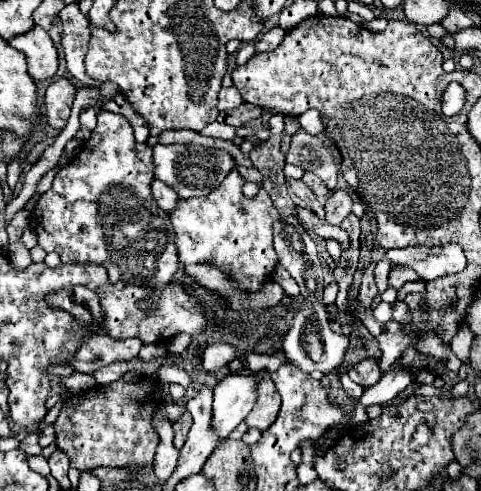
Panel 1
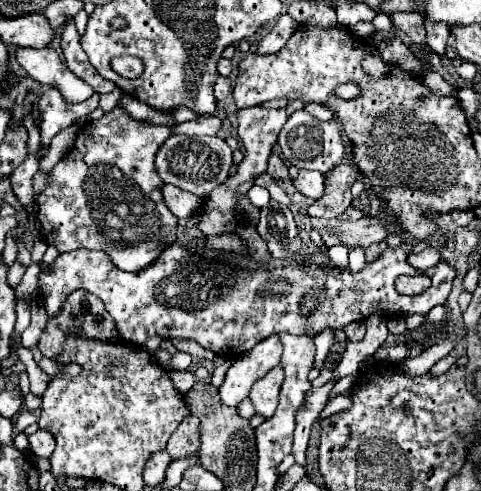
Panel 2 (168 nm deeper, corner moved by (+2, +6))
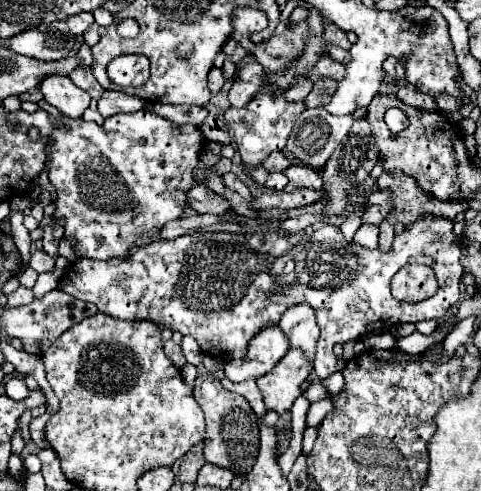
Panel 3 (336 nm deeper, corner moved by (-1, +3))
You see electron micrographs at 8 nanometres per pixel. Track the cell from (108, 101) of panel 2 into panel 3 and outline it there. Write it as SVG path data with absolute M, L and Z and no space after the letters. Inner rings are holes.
M105 92L99 98L99 112L103 118L121 114L121 112L137 112L145 104L143 98L137 96L127 96L123 92Z

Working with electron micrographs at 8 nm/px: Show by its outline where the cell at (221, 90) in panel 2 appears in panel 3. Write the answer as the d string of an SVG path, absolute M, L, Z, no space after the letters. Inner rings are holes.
M211 68L211 74L207 76L209 78L209 90L213 92L213 94L217 94L219 90L221 90L221 86L225 84L225 80L223 80L223 72L221 72L221 68Z

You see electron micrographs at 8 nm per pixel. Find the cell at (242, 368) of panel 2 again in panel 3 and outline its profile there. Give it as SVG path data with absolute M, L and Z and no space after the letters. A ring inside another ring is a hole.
M269 324L263 332L257 332L247 346L243 360L231 360L225 364L225 376L231 382L243 382L247 378L261 378L287 354L289 344L279 324Z

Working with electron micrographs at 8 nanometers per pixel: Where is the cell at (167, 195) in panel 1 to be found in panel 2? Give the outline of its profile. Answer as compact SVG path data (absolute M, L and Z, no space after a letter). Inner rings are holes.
M164 185L162 193L164 193L164 203L168 205L168 209L172 209L172 213L178 219L190 217L202 205L200 197L188 193L188 191L180 189L180 187L174 187L174 185Z

